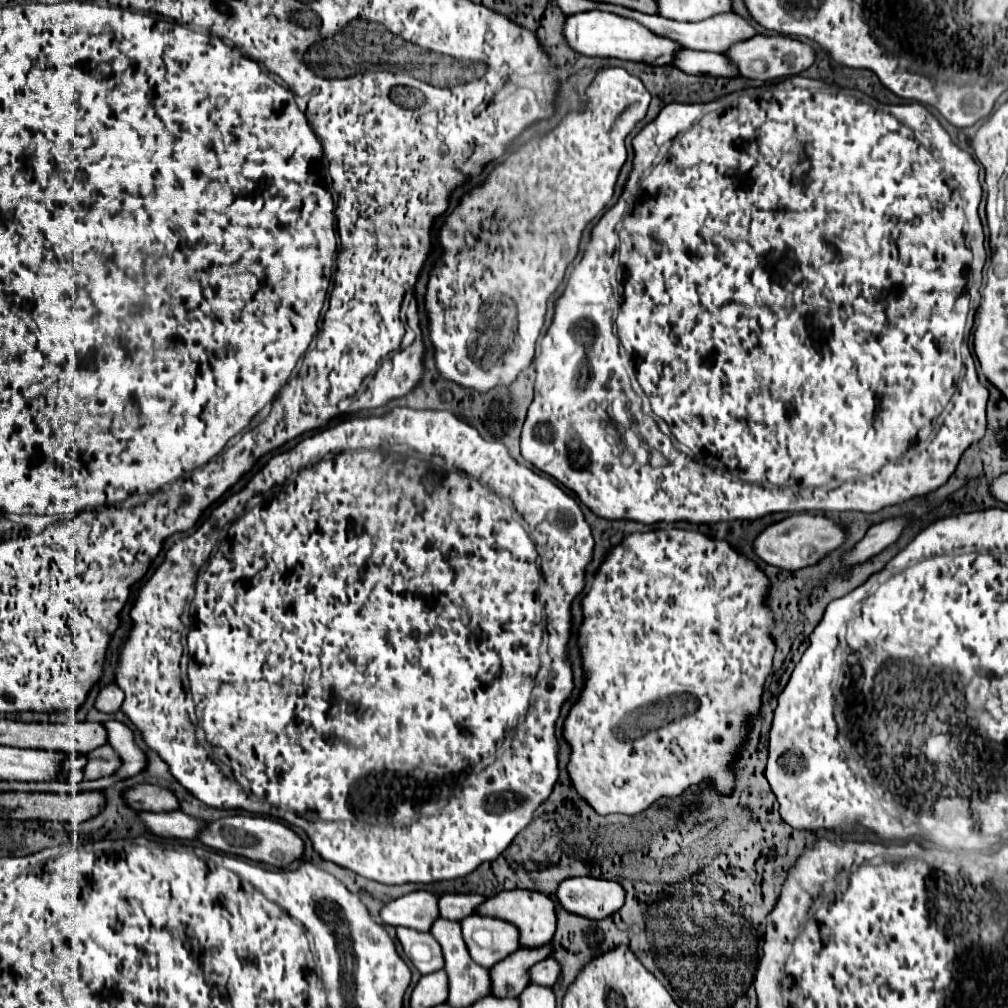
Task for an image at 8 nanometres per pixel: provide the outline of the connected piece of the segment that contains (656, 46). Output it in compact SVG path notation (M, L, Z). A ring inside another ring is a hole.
M603 11L569 15L565 23L565 39L573 49L577 49L577 53L589 57L615 57L615 59L637 61L647 65L673 65L677 51L683 49L677 41L657 35L633 19Z

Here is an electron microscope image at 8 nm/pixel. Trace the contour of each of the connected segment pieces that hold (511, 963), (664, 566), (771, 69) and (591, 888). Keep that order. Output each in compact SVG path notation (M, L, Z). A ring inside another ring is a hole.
M541 945L541 947L523 947L491 967L491 977L493 977L493 995L495 997L519 997L523 989L531 983L529 979L529 969L547 959L551 955L553 947L551 945Z
M657 529L649 533L631 533L617 547L609 549L601 567L597 569L589 593L581 599L583 609L583 625L579 627L579 653L583 659L585 687L579 699L573 703L565 723L563 723L563 739L571 747L571 757L567 763L569 779L581 799L585 799L599 815L623 813L637 815L649 809L661 797L681 797L689 787L707 783L719 795L731 795L737 785L737 775L733 771L733 763L743 755L745 741L749 737L749 725L759 715L761 695L765 687L765 679L773 665L775 641L771 637L773 615L769 605L765 605L771 581L769 577L745 555L737 553L731 543L723 539L709 537L699 531L683 529Z
M757 35L753 39L741 41L739 45L733 45L727 51L729 59L733 59L733 63L737 63L741 77L747 79L759 79L759 81L771 81L771 79L779 79L779 77L791 77L791 75L799 75L801 71L807 71L813 63L815 63L815 49L803 41L791 39L791 37L783 37L783 35Z
M595 877L565 879L557 889L557 897L569 913L587 919L607 919L625 905L621 883Z

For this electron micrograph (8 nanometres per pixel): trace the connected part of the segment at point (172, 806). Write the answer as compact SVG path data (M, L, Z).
M137 785L127 791L127 803L137 811L149 813L163 813L163 811L177 811L179 801L177 797L163 787L157 785Z

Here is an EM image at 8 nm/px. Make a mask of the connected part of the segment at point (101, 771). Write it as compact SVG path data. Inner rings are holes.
M109 745L99 747L97 751L89 753L89 763L85 767L85 777L87 779L101 779L113 775L121 767L121 757L117 751Z

